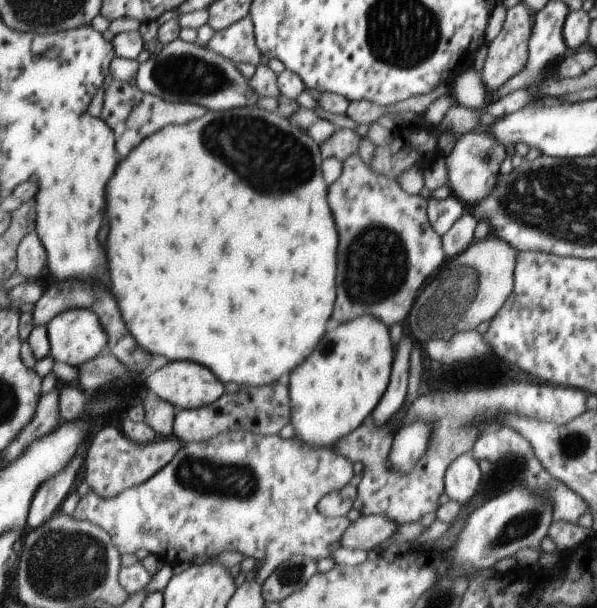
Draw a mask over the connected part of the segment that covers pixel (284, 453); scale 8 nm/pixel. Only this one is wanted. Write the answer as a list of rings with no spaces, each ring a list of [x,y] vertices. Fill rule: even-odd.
[[[232,431],[222,433],[210,439],[210,441],[200,441],[187,443],[183,446],[178,455],[164,468],[161,472],[156,473],[145,484],[138,485],[132,489],[126,489],[120,497],[106,497],[102,501],[102,497],[98,497],[94,491],[90,495],[86,495],[80,505],[74,510],[73,516],[78,521],[91,521],[100,527],[103,527],[111,536],[116,549],[120,553],[136,553],[140,549],[146,549],[147,552],[161,559],[164,563],[173,567],[175,564],[186,561],[186,557],[212,557],[216,556],[222,550],[233,550],[242,553],[244,557],[252,557],[254,561],[260,561],[260,569],[256,570],[256,583],[260,585],[266,577],[280,565],[283,561],[289,560],[290,557],[297,555],[313,558],[314,561],[320,558],[326,558],[330,553],[330,545],[338,543],[345,530],[349,527],[350,522],[345,517],[327,518],[319,510],[320,497],[324,497],[327,493],[344,488],[348,481],[352,479],[352,464],[348,459],[338,455],[334,448],[326,447],[308,447],[302,445],[302,441],[298,441],[296,437],[290,439],[282,438],[279,434],[263,436],[252,432]]]

